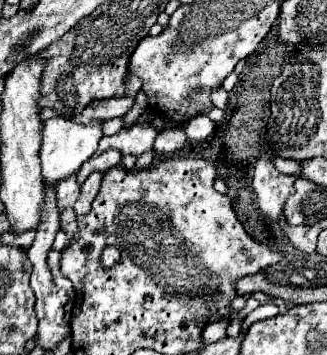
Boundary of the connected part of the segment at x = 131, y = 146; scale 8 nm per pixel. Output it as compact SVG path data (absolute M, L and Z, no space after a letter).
M140 123L140 125L134 125L130 129L122 129L120 133L112 135L112 137L104 137L94 156L100 155L106 149L118 149L122 155L132 153L132 155L140 157L144 151L152 149L156 133L158 131L154 129L152 123Z

